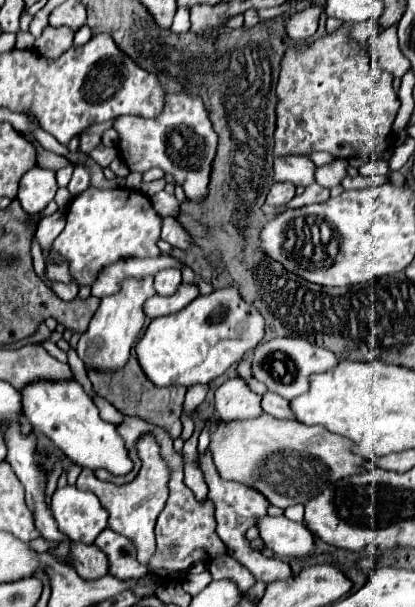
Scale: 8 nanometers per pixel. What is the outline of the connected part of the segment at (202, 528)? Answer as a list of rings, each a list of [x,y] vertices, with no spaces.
[[[124,418],[124,424],[118,426],[118,432],[124,436],[124,442],[126,442],[126,446],[132,454],[136,452],[136,442],[140,440],[142,434],[153,434],[158,446],[160,446],[160,454],[162,454],[164,462],[170,466],[170,480],[168,480],[170,496],[168,496],[168,502],[166,502],[166,506],[160,512],[158,522],[156,522],[156,552],[148,562],[150,574],[156,574],[156,572],[166,572],[166,574],[184,572],[196,560],[210,562],[214,556],[226,552],[222,540],[216,534],[212,502],[210,500],[204,502],[204,504],[196,502],[192,490],[184,484],[183,459],[174,451],[173,440],[170,440],[168,434],[164,434],[164,429],[158,426],[154,427],[148,422],[138,422],[138,418]]]

